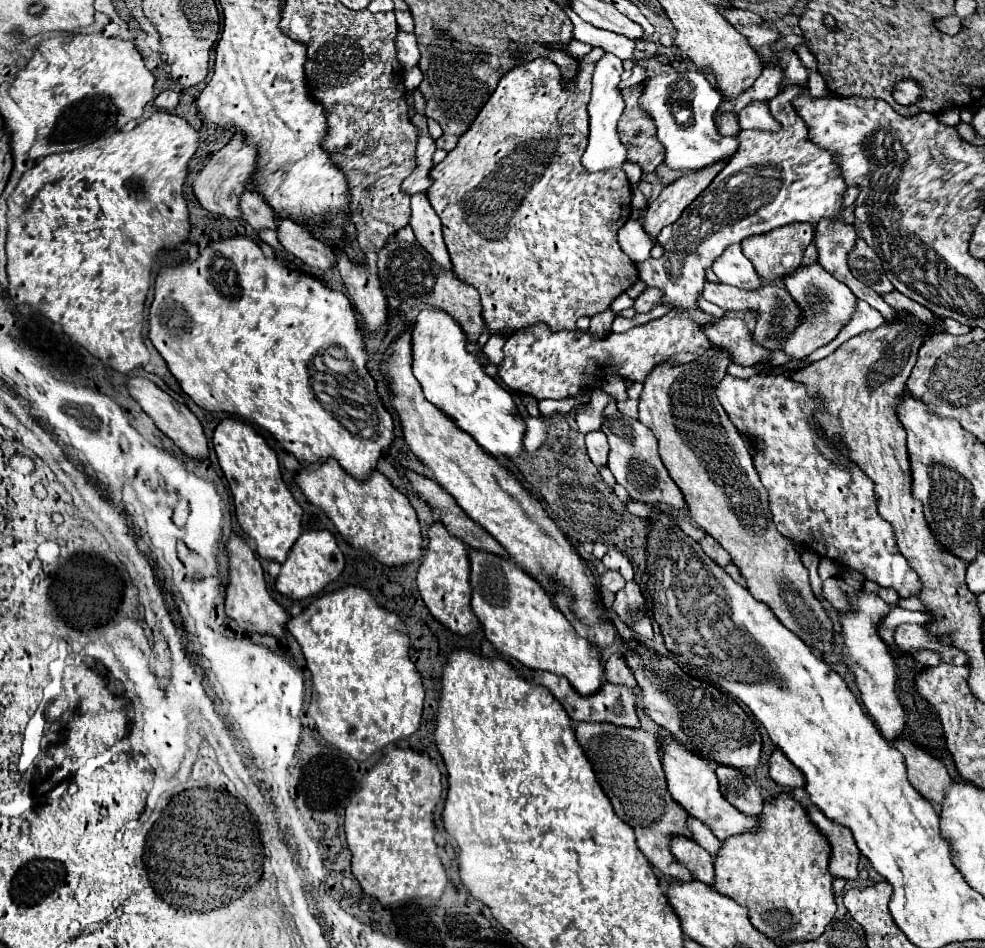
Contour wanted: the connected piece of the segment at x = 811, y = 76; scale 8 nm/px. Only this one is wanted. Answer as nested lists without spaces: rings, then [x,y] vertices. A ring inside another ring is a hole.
[[[808,70],[808,90],[812,94],[812,98],[818,98],[818,96],[826,96],[828,90],[824,86],[824,78],[820,76],[818,70]]]

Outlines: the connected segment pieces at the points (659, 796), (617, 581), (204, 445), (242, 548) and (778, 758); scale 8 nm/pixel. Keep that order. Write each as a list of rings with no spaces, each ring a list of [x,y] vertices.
[[[576,722],[574,732],[596,772],[600,786],[610,798],[614,812],[618,814],[618,818],[632,826],[638,838],[638,846],[648,862],[676,882],[692,882],[692,874],[688,872],[688,868],[682,866],[670,852],[672,836],[692,838],[692,832],[686,824],[686,810],[668,794],[660,762],[660,736],[654,732],[646,732],[644,728],[592,722]]]
[[[608,570],[608,572],[604,572],[604,574],[600,576],[600,586],[606,588],[606,590],[610,590],[610,592],[618,592],[624,584],[626,584],[626,580],[624,580],[618,572]]]
[[[130,378],[128,380],[128,392],[130,396],[142,406],[142,410],[154,420],[154,424],[176,444],[180,446],[180,450],[188,456],[194,456],[194,458],[202,458],[202,456],[208,456],[208,442],[206,442],[206,436],[202,432],[202,424],[198,422],[198,418],[190,412],[188,406],[176,402],[170,394],[166,394],[164,390],[160,390],[154,382],[146,380],[146,378]]]
[[[230,534],[228,542],[226,542],[226,552],[230,556],[230,560],[228,560],[228,586],[226,586],[226,598],[224,598],[226,616],[236,620],[242,630],[252,630],[252,632],[272,634],[276,638],[282,638],[286,632],[288,614],[284,612],[282,606],[278,606],[270,598],[270,594],[266,590],[264,572],[262,572],[262,566],[258,562],[254,550],[246,544],[244,538]]]
[[[774,750],[770,758],[770,776],[776,784],[782,784],[786,788],[804,786],[804,774],[800,774],[800,770],[796,770],[796,766],[792,766],[792,762],[788,762],[780,750]]]

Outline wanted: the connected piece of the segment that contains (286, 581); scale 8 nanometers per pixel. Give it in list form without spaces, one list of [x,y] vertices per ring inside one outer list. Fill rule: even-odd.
[[[310,530],[296,540],[296,546],[292,546],[274,586],[280,594],[292,600],[302,600],[302,598],[318,594],[326,584],[336,580],[342,570],[344,570],[344,556],[334,536],[328,530]]]

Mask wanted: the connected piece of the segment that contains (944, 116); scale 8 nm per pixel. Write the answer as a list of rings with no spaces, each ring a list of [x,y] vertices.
[[[948,108],[948,110],[944,110],[944,112],[937,115],[937,118],[942,124],[955,126],[960,121],[959,112],[959,108]]]

